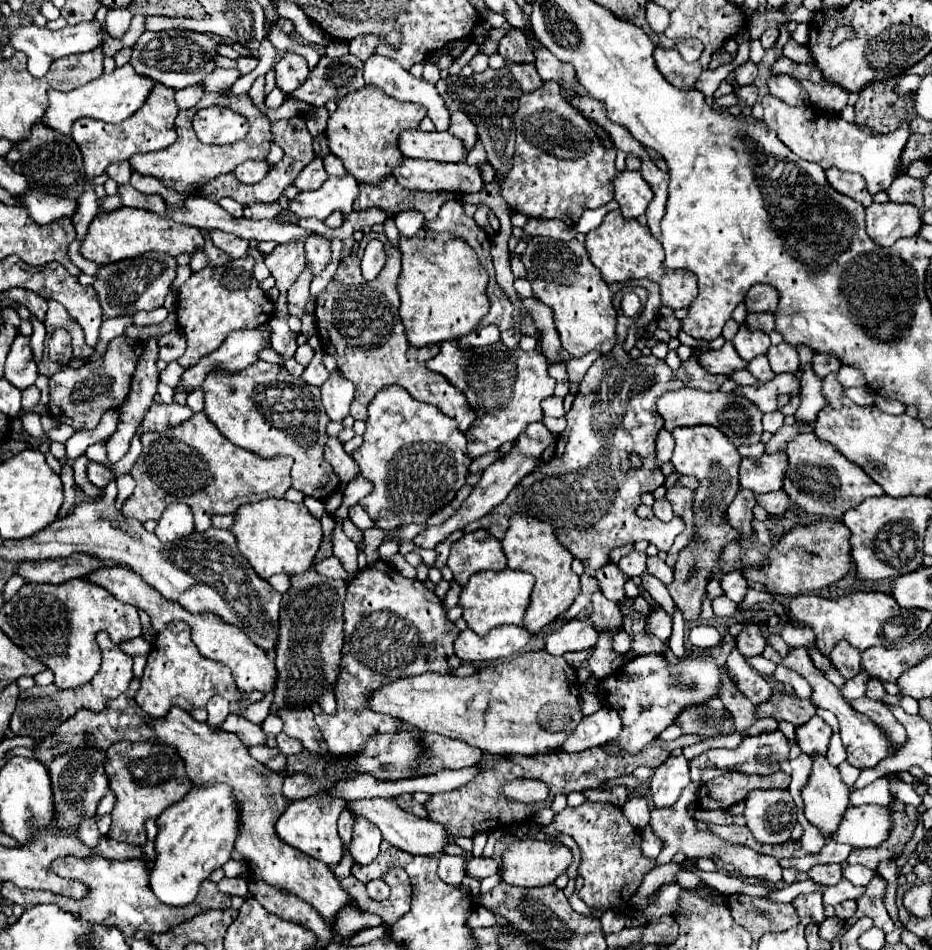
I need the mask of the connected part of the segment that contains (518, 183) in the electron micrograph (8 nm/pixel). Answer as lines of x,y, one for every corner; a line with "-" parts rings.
547,81
535,93
527,93
521,97
519,113
515,115
515,129
517,129
515,161
513,169
507,173
501,185
501,197
513,211
523,213
525,217
563,219
569,227
575,227
585,209
597,209
613,199
611,179
617,175
615,151
603,149
601,139
593,133
585,117
563,99
561,87
557,83

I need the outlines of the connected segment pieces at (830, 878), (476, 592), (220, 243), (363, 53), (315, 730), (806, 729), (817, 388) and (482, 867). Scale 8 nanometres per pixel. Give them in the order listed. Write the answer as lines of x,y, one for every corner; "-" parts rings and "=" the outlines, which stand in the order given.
829,863
829,865
815,865
807,871
809,879
821,885
837,885
841,881
841,865
=
479,571
475,573
469,583
461,591
459,605
463,607
463,619
467,621
469,629
473,629
477,635
487,635
491,629
499,625
519,625
523,627
523,615
529,605
529,595
533,589
535,579
531,573
523,571
=
211,233
211,239
213,239
215,247
225,251
231,259
239,259
239,257
247,255
247,251
249,251
249,243
245,239
231,237
229,233
=
371,35
355,37
355,41
349,43
349,53
355,55
357,59
361,59
361,61
367,61
373,55
375,47
379,45
379,41
381,41
379,37
371,37
=
283,707
279,709
279,717
285,723
285,735
301,741
307,751
327,753
327,743
323,741
319,727
315,725
315,715
309,707
305,709
=
815,715
805,725
795,729
795,743
799,745
801,753
827,753
831,733
831,727
819,715
=
797,349
799,357
801,357
801,369
803,369
803,377
801,377
801,391
799,391
799,399
801,405
795,413
795,423
797,425
809,425
811,421
815,421
819,407
823,407
823,395
821,395
821,381
819,377
815,377
815,373
811,373
811,349
=
473,857
473,861
467,867
467,873
475,879
485,879
489,875
495,875
499,871
499,865
491,857

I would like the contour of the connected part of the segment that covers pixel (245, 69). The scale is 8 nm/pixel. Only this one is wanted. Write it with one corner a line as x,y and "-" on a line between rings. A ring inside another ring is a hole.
239,57
239,59
237,59
237,71
239,71
241,75
251,73
251,71
257,67
257,63
259,63
257,57

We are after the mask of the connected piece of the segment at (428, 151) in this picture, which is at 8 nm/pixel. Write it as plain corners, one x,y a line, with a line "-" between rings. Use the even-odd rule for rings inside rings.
407,129
407,131
401,131
397,145
403,157
413,157
413,159
459,163
467,155
467,151
463,149
463,141
459,141
447,131
439,133
439,131

